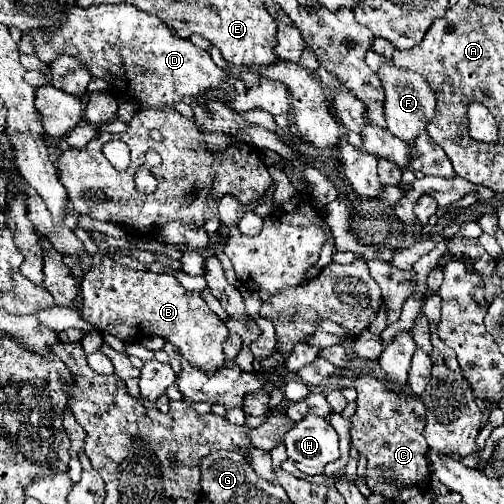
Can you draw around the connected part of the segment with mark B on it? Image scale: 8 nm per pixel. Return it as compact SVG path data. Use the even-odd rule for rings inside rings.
M103 256L99 264L89 268L81 282L81 316L99 332L109 332L123 342L141 338L141 334L157 334L175 344L194 366L201 366L203 356L212 356L211 366L203 368L207 374L216 372L225 359L223 343L229 335L226 323L211 314L199 292L183 288L179 280L167 272L131 270Z

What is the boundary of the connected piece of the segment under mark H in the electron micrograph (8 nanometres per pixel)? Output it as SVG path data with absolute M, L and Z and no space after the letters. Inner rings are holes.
M307 416L295 422L283 436L283 442L287 456L308 475L322 474L329 462L339 458L337 432L319 416Z

